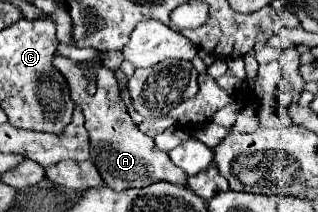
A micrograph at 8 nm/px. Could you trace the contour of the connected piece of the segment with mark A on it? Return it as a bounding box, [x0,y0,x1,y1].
[54,56,186,190]

